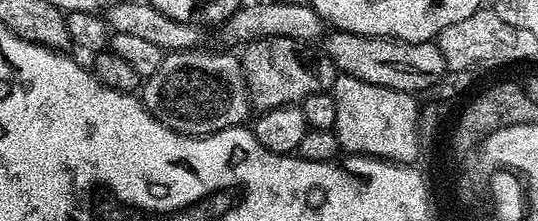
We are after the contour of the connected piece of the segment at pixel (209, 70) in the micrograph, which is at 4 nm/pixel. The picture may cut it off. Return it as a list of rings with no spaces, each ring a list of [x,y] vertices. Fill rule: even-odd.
[[[188,50],[186,52],[173,52],[167,55],[164,55],[163,61],[161,62],[161,66],[157,70],[157,74],[153,74],[152,76],[146,77],[142,81],[141,84],[141,99],[151,113],[158,118],[161,123],[167,128],[172,128],[174,132],[178,132],[180,136],[208,136],[209,134],[213,134],[217,130],[225,130],[226,128],[230,128],[232,126],[239,126],[244,123],[243,120],[247,115],[250,117],[253,112],[253,107],[251,104],[251,99],[248,96],[247,91],[247,79],[244,76],[243,72],[243,61],[240,59],[238,55],[230,56],[230,51],[227,50],[219,50],[223,52],[201,52],[203,50]]]

